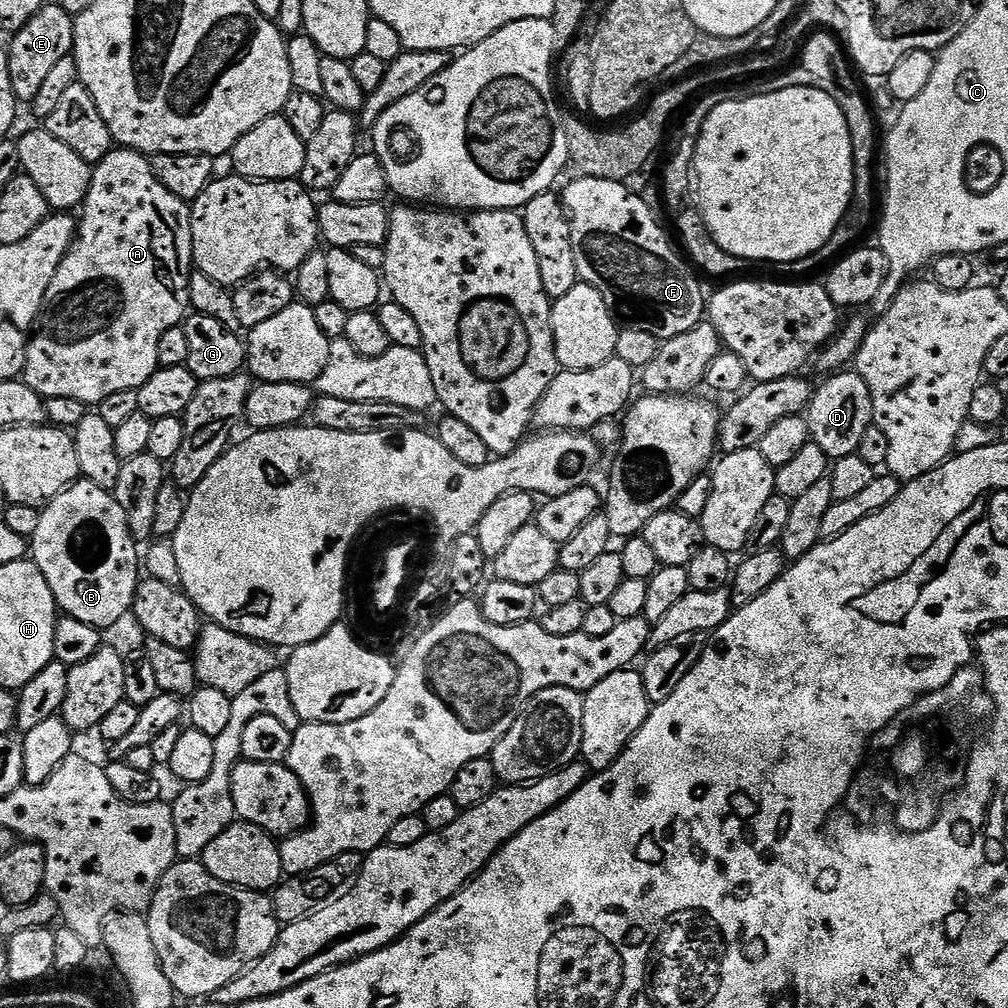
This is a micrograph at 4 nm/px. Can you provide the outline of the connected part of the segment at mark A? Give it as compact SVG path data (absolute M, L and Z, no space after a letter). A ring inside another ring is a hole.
M113 147L106 158L102 158L92 169L92 181L88 197L84 199L82 211L78 216L76 238L70 250L62 258L58 270L54 274L54 282L50 282L50 290L46 290L44 307L39 321L29 339L28 353L24 363L23 383L30 386L38 395L53 400L54 398L78 398L78 402L89 406L99 406L110 394L118 394L118 390L137 390L160 367L158 362L158 341L166 330L177 327L189 315L188 287L194 271L192 258L192 209L189 201L178 198L178 194L170 194L152 169L152 162L143 152L136 152L132 148Z

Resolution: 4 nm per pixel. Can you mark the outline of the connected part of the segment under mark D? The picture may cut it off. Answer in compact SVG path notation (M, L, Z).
M841 370L825 380L828 381L821 388L819 385L812 393L806 419L812 435L811 443L822 446L829 461L835 462L859 453L862 437L874 422L874 406L870 398L870 386L866 386L864 379L855 370Z

